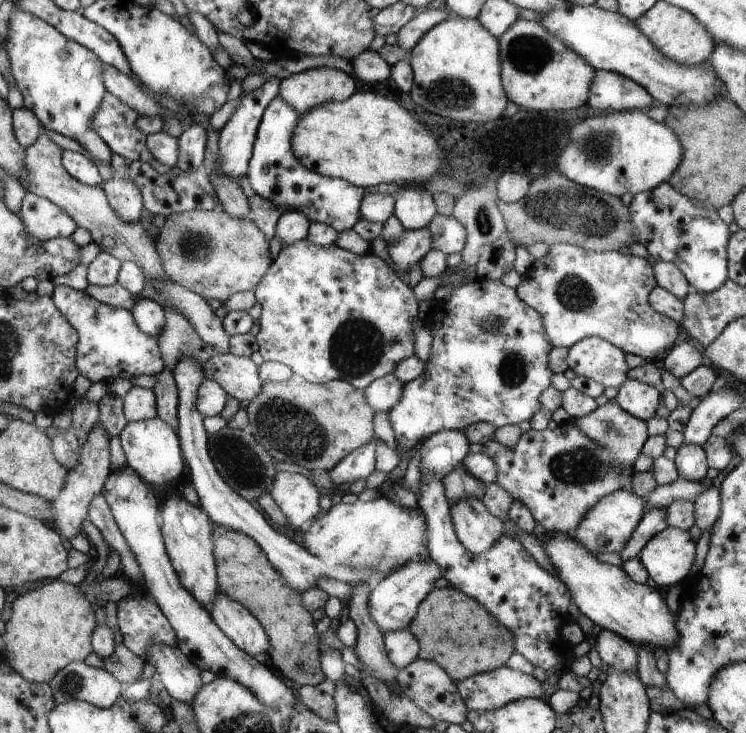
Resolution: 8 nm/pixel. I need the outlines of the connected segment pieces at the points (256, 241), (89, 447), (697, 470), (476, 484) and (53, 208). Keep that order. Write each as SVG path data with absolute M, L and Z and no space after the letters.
M186 210L165 218L160 237L154 239L160 260L164 262L164 272L176 284L202 296L207 301L220 300L225 303L232 294L253 291L268 274L272 264L270 240L258 228L252 218L236 218L226 211Z
M98 424L88 434L88 440L82 444L80 454L78 454L78 464L74 464L68 471L68 478L64 480L64 488L60 490L56 500L50 501L50 506L52 506L52 524L56 526L60 536L64 536L68 541L72 536L83 533L82 522L88 516L88 506L92 502L92 498L102 492L106 479L111 472L110 465L112 462L109 440L110 432L106 432L102 428L102 424Z
M682 444L677 448L675 460L680 477L701 482L708 474L708 463L703 445Z
M464 462L454 466L454 470L450 470L442 479L445 492L450 504L456 504L460 500L466 498L480 498L484 496L486 485L482 480L474 478L466 468Z
M26 192L18 215L28 228L28 234L40 242L71 238L79 227L64 208L34 193Z

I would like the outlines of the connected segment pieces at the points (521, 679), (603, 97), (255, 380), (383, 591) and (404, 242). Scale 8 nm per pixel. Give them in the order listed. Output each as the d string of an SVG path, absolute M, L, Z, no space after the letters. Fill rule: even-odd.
M506 666L467 677L458 683L458 688L468 710L480 712L490 712L524 698L540 699L545 696L542 682L532 674Z
M596 70L592 78L588 106L599 111L641 110L647 112L656 104L655 98L643 85L619 73Z
M217 353L202 368L206 380L217 382L229 396L240 402L260 394L264 381L258 370L259 366L250 357L232 353Z
M430 557L426 561L418 560L405 564L402 568L390 573L372 588L368 596L370 618L376 622L376 626L383 633L409 627L419 610L419 604L436 588L436 582L444 578L444 570L446 568L440 568L440 564L436 564Z
M430 228L420 230L404 230L404 236L398 242L388 242L379 236L388 248L388 256L394 262L394 268L402 272L410 272L410 269L418 269L419 262L432 249L432 234Z

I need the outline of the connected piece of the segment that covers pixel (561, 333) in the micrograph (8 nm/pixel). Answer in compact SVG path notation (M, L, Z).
M560 243L554 244L549 247L549 252L546 256L534 260L533 268L528 270L528 274L522 277L521 283L515 288L515 291L519 294L520 300L524 304L528 304L530 308L534 308L540 318L544 320L544 332L547 333L548 340L552 342L552 346L560 347L564 346L570 348L574 344L579 343L580 340L586 337L603 337L604 340L611 341L612 344L619 346L623 349L624 353L640 356L644 360L654 360L665 350L671 350L672 347L683 337L682 328L680 323L676 320L672 320L671 317L664 316L656 312L651 306L650 294L655 290L656 285L659 282L655 278L655 271L653 266L648 263L648 260L644 257L636 255L624 255L620 251L594 251L582 248L582 246L576 246L576 244Z

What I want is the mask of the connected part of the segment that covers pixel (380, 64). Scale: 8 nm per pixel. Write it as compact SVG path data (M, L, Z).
M379 51L362 52L355 59L350 59L350 64L354 66L354 70L350 74L354 74L354 77L361 82L372 82L372 84L390 79L392 64L389 64Z

